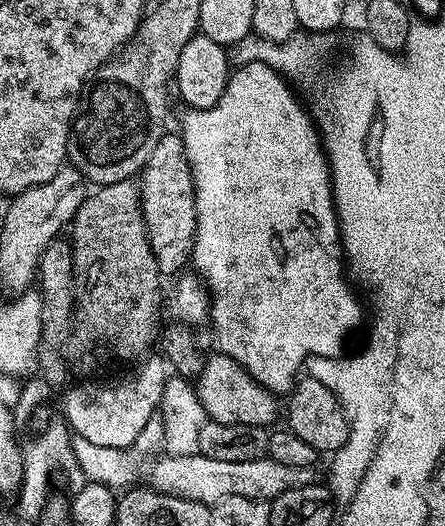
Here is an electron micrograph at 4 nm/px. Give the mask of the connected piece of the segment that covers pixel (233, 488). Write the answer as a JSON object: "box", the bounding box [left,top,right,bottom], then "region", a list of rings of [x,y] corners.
{"box":[149,453,316,507],"region":[[[197,453],[188,456],[162,456],[154,463],[155,466],[150,470],[149,489],[193,502],[203,502],[209,507],[228,496],[269,500],[280,496],[280,492],[288,492],[288,488],[307,486],[316,478],[313,474],[315,471],[309,466],[292,468],[288,464],[276,464],[276,460],[267,457],[256,460],[212,460]]]}

